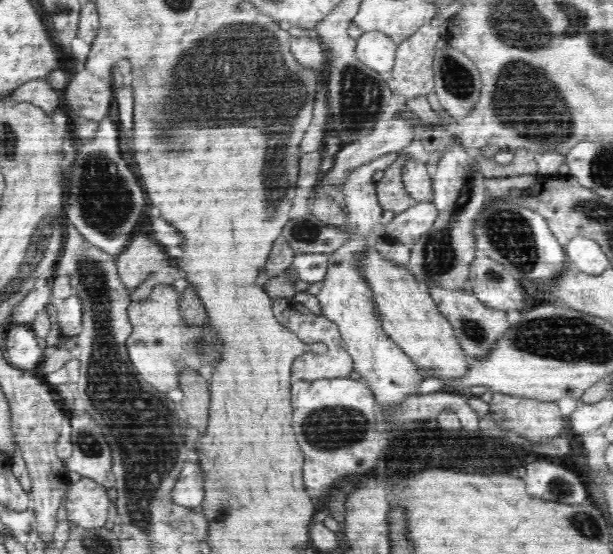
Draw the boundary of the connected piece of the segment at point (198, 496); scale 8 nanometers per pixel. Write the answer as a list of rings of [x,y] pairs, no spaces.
[[[186,463],[182,467],[182,477],[176,483],[172,491],[172,500],[174,504],[180,505],[184,508],[198,509],[200,508],[200,501],[204,497],[202,491],[202,473],[198,471],[196,465]]]

